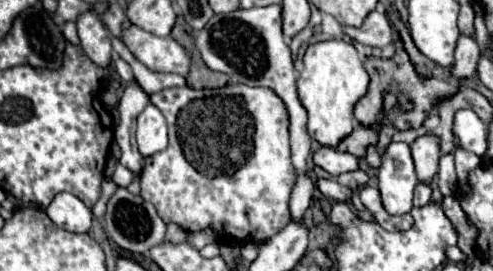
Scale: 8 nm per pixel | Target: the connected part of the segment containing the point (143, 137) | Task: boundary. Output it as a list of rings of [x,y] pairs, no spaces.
[[[151,103],[137,117],[137,145],[143,157],[155,155],[167,147],[165,117]]]

